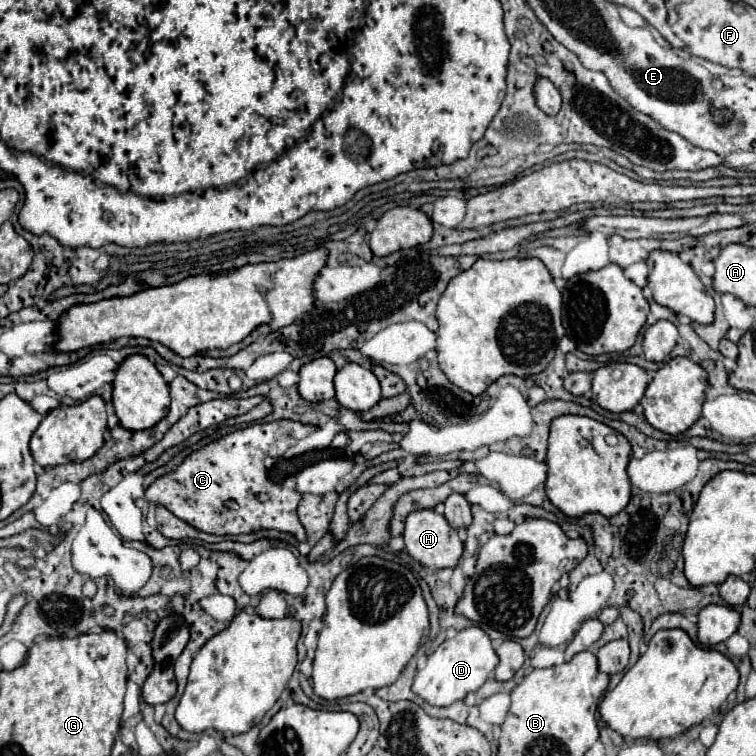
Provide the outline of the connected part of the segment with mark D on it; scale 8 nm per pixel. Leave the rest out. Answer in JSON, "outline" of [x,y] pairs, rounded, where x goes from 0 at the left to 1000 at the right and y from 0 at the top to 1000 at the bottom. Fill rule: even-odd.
{"outline":[[[618,829],[591,843],[578,861],[573,861],[565,872],[565,880],[552,888],[546,901],[546,914],[560,922],[565,930],[589,935],[607,925],[615,925],[623,914],[631,914],[647,896],[652,896],[652,885],[660,872],[649,853],[647,840],[636,829]]]}

